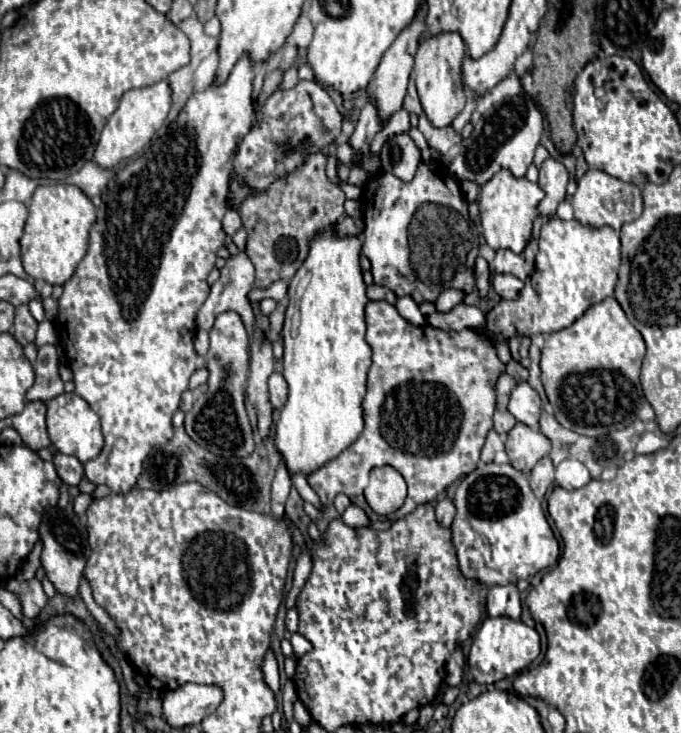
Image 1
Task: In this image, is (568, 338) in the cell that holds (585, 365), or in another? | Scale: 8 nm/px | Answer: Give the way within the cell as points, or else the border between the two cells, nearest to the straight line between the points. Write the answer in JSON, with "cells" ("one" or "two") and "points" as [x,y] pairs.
{"cells":"one","points":[[575,352]]}

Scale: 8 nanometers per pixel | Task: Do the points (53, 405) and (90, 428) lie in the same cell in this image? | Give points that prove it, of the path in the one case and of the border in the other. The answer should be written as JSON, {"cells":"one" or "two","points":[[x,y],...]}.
{"cells":"one","points":[[55,417]]}

